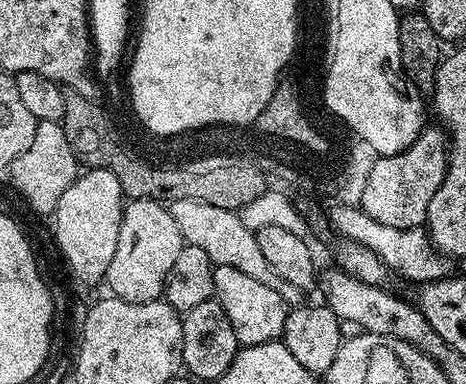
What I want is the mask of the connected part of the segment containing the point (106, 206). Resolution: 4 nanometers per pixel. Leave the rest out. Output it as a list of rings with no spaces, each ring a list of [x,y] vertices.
[[[102,167],[78,174],[67,193],[59,197],[59,205],[51,216],[51,222],[57,226],[57,247],[70,273],[79,282],[100,284],[104,280],[111,257],[115,257],[115,241],[119,241],[122,210],[119,177]]]

